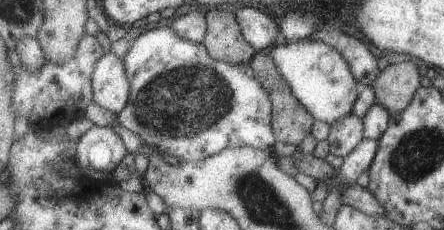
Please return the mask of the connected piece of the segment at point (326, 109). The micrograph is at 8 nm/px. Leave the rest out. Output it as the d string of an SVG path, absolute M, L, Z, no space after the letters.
M310 38L298 42L283 40L271 49L270 54L291 83L295 94L308 106L316 119L331 124L353 112L361 86L351 71L350 64L335 48Z

